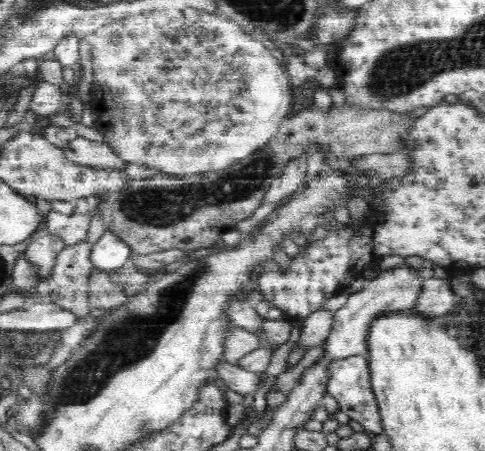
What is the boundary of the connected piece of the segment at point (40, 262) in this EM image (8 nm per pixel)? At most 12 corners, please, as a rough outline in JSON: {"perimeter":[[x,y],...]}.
{"perimeter":[[47,232],[37,234],[25,255],[40,270],[51,278],[65,243]]}

